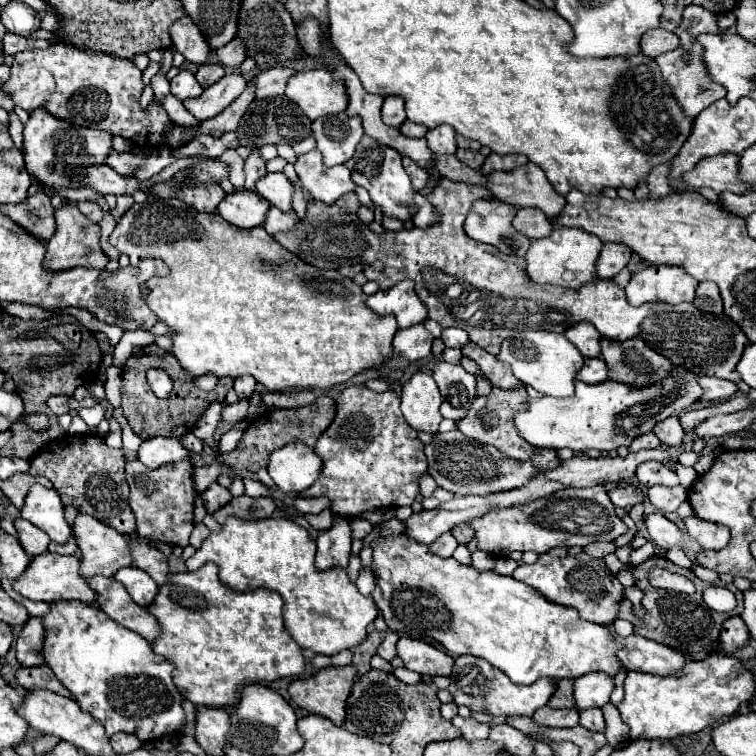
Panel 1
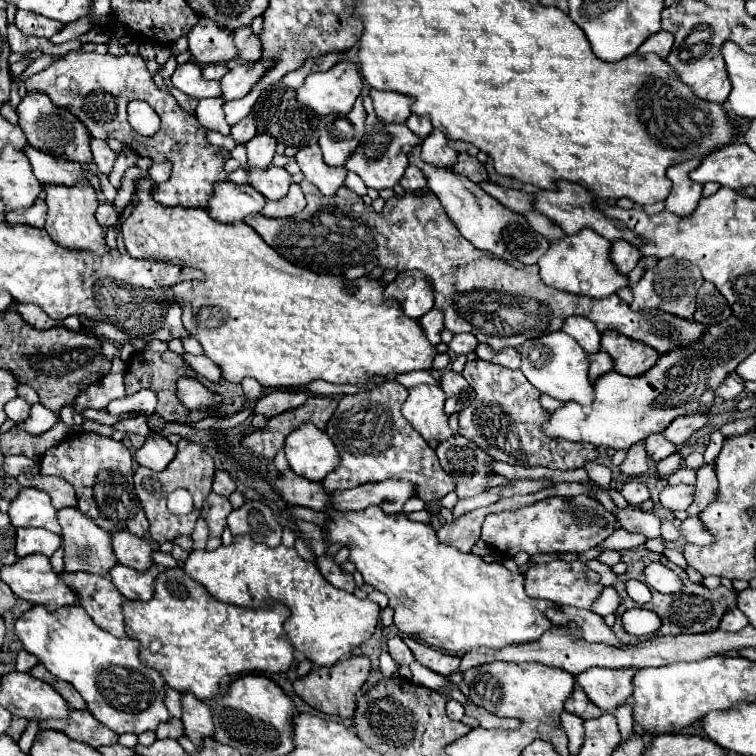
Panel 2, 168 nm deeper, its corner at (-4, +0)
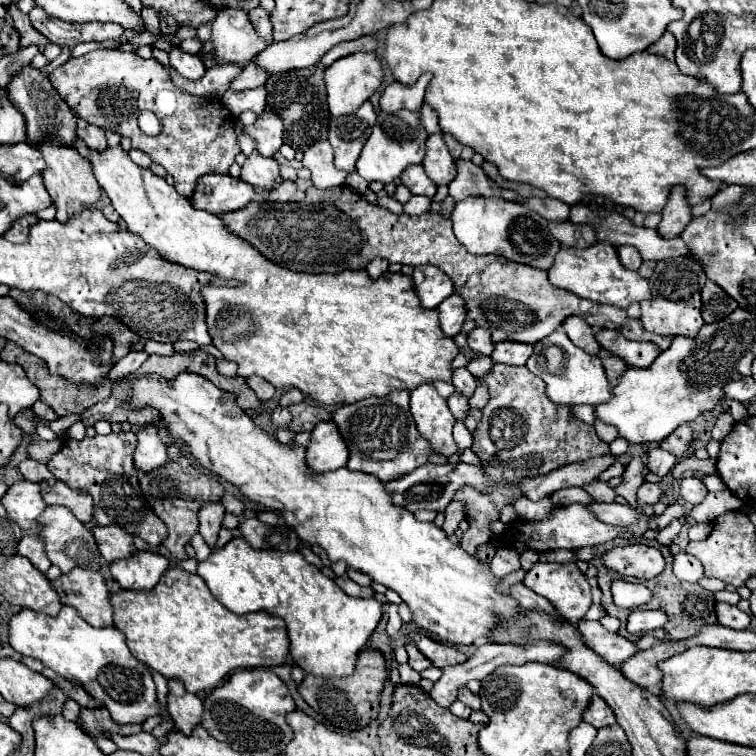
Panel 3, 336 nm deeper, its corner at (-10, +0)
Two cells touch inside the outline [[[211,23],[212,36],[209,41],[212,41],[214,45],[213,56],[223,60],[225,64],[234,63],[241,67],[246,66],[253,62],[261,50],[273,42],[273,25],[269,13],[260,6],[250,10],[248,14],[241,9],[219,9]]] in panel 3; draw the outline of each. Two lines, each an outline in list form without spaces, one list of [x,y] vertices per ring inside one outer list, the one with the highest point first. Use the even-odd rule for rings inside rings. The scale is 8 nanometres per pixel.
[[[260,6],[248,12],[250,24],[255,28],[255,31],[260,38],[265,42],[273,42],[273,25],[270,21],[269,13]]]
[[[219,9],[211,23],[212,36],[209,41],[214,45],[213,56],[225,64],[246,66],[261,50],[271,45],[271,42],[265,42],[257,35],[249,15],[241,9]]]

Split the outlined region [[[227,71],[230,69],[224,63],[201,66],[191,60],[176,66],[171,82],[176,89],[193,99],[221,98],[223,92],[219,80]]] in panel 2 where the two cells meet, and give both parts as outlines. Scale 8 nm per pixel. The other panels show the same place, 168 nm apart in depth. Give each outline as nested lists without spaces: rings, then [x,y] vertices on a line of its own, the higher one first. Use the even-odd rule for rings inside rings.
[[[193,60],[178,64],[171,79],[176,89],[184,91],[193,99],[221,98],[223,94],[220,81],[203,79],[201,65]]]
[[[224,63],[201,66],[202,77],[207,80],[220,80],[223,75],[226,75],[227,71],[230,71],[230,69]]]

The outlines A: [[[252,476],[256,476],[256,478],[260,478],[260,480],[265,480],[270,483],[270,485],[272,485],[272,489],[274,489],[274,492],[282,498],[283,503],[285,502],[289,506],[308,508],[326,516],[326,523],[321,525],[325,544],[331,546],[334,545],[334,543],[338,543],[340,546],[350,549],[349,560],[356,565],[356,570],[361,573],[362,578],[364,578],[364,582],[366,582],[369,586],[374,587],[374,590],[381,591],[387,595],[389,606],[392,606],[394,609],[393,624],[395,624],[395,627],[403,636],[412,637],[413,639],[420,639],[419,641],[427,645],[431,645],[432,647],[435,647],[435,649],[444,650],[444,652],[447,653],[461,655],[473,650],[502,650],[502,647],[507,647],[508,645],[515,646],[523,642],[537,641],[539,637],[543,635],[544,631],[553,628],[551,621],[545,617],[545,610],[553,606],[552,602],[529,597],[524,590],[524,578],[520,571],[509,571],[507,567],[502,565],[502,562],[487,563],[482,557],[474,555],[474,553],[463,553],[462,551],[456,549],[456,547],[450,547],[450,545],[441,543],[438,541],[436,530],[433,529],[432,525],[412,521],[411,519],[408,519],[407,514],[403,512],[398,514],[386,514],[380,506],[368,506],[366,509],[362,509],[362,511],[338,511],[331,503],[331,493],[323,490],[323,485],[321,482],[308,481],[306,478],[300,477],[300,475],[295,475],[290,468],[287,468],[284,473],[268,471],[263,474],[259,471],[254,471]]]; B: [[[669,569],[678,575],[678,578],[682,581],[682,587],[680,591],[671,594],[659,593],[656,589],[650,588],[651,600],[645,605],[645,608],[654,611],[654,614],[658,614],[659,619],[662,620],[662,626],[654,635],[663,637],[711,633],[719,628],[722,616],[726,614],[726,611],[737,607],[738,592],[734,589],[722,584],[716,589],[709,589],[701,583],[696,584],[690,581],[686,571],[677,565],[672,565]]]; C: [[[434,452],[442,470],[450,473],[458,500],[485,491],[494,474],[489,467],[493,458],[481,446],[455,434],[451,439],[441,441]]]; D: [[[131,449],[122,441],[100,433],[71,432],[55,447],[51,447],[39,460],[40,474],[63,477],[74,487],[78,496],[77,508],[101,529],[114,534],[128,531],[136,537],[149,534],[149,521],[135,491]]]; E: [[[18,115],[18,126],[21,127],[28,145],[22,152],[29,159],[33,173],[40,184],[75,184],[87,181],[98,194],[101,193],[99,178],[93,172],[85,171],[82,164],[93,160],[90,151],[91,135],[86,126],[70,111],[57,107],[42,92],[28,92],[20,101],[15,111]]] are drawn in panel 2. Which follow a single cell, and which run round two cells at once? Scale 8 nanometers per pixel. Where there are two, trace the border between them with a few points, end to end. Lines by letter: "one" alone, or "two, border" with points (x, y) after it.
A: one
B: one
C: one
D: one
E: two, border (28, 146), (55, 156), (81, 164)

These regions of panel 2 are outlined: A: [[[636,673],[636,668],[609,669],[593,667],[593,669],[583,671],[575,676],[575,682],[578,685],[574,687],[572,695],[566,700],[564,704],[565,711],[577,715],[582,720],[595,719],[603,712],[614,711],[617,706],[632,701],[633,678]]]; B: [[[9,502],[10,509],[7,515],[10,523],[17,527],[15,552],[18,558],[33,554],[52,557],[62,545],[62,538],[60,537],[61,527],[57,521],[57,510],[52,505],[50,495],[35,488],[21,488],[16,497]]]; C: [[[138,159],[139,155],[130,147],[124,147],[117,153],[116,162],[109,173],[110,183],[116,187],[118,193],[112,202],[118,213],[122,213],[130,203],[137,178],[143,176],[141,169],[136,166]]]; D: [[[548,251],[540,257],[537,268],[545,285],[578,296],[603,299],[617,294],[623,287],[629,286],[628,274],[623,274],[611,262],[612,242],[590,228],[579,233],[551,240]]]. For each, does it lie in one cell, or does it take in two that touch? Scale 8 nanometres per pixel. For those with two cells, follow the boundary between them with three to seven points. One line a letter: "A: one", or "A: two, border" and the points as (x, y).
A: two, border (578, 684), (588, 698), (602, 712)
B: two, border (17, 528), (40, 527), (59, 534)
C: two, border (135, 166), (130, 166), (121, 175), (117, 190)
D: one

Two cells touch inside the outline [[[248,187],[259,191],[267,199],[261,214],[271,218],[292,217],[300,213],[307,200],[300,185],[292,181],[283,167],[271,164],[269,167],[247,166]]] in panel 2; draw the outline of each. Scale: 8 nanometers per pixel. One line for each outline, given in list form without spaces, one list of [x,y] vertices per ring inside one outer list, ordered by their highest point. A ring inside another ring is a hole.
[[[271,164],[264,169],[250,166],[245,169],[248,187],[262,193],[267,200],[278,201],[287,195],[292,180],[283,167]]]
[[[292,181],[287,195],[278,201],[267,200],[261,214],[271,218],[292,217],[300,213],[307,205],[307,200],[300,185]]]

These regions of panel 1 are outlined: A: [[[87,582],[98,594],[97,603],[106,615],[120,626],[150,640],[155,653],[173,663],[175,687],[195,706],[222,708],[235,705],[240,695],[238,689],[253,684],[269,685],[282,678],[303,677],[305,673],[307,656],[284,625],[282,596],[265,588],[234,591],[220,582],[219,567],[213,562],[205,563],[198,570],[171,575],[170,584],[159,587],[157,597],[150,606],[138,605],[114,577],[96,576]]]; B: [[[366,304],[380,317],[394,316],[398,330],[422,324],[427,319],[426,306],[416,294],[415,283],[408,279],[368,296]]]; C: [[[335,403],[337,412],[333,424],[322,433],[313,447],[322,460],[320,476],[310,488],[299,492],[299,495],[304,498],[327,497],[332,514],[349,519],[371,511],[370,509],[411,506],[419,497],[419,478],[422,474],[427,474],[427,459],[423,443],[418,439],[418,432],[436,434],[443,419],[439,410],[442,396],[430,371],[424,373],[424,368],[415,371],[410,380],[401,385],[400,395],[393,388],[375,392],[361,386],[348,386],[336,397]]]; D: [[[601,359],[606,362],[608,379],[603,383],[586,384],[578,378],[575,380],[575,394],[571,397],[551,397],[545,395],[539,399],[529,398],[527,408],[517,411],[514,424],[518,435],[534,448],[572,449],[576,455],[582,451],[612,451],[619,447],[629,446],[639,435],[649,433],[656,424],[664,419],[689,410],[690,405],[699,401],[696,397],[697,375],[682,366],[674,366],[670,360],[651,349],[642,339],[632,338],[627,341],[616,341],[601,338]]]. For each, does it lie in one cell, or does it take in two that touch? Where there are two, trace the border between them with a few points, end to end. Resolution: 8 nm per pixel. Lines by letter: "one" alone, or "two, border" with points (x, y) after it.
A: two, border (147, 606), (147, 610), (161, 625), (161, 633), (152, 642)
B: one
C: two, border (400, 395), (401, 415), (417, 432)
D: two, border (675, 366), (659, 385), (651, 384), (643, 388), (634, 388), (609, 378)

